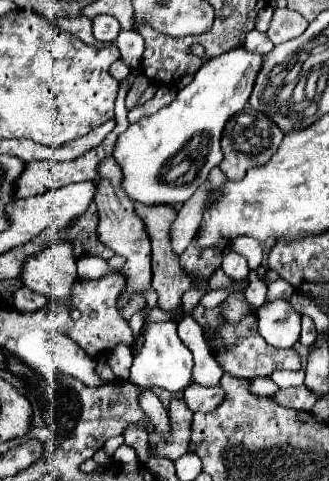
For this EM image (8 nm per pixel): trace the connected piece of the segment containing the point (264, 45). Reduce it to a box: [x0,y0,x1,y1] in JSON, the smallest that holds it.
[244,30,274,52]

